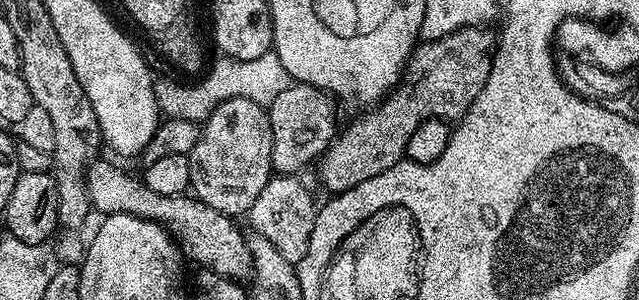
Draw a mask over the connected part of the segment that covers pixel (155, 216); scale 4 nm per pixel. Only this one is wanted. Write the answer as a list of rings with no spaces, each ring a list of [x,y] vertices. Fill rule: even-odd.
[[[97,159],[89,165],[86,191],[97,214],[125,213],[164,226],[178,238],[181,250],[187,256],[189,253],[198,264],[204,265],[200,267],[207,272],[217,273],[239,283],[247,282],[253,276],[248,240],[245,234],[240,234],[240,229],[236,226],[239,224],[226,214],[214,211],[214,207],[197,201],[195,196],[158,195],[158,191],[150,191],[143,180],[136,178],[135,181],[126,170],[103,159]]]

